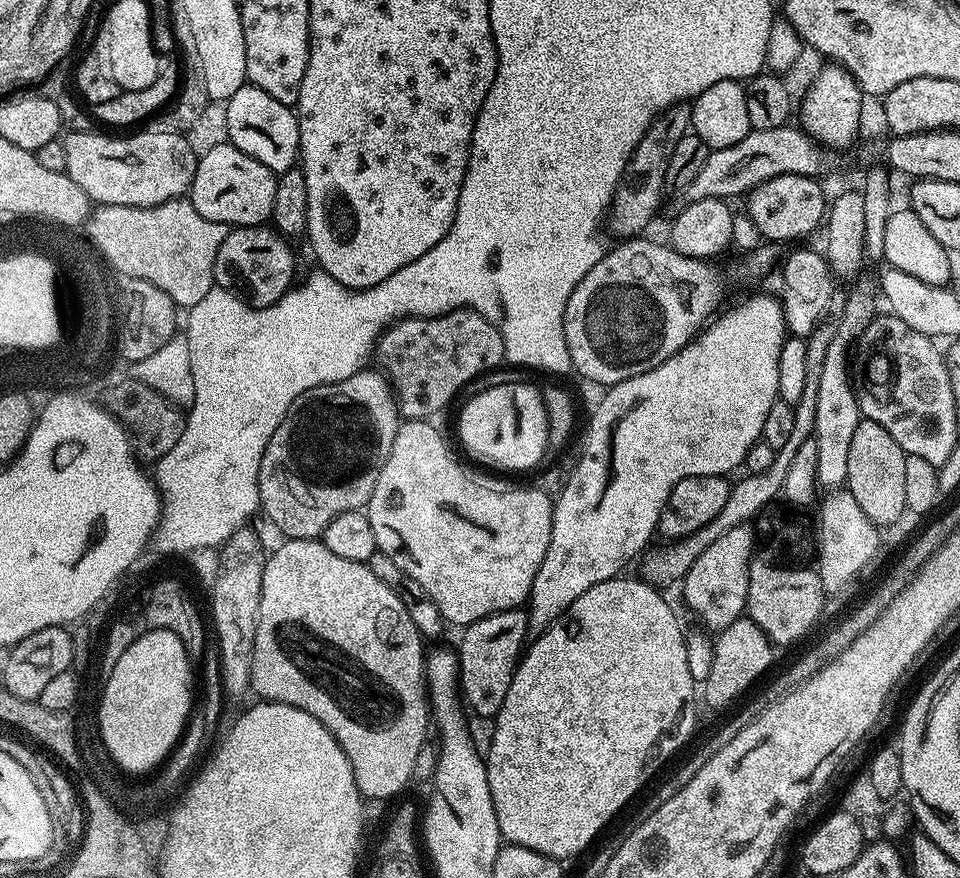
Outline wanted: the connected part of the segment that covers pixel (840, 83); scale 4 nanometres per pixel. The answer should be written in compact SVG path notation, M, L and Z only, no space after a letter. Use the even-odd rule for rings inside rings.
M828 62L824 69L817 74L812 80L812 85L808 88L808 93L804 96L804 101L798 104L798 121L799 127L805 130L808 135L816 140L816 143L826 149L841 150L840 148L848 148L857 143L856 135L860 132L860 100L862 101L862 93L860 85L856 83L855 78L841 68L835 62Z

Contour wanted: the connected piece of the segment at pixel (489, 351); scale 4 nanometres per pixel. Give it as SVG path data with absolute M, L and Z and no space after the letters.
M456 308L440 316L406 316L385 328L374 349L377 360L396 393L404 420L428 420L440 412L475 376L504 360L504 339L481 312Z

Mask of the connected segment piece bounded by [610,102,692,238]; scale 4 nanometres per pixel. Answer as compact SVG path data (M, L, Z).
M684 102L672 104L654 118L654 122L638 142L638 146L632 152L632 159L624 167L624 174L620 177L620 183L616 186L616 192L612 195L610 205L612 228L620 235L620 238L639 237L643 233L640 231L655 218L660 203L666 199L664 191L666 166L670 162L670 157L674 154L678 142L682 142L682 138L689 135L691 127L691 107Z

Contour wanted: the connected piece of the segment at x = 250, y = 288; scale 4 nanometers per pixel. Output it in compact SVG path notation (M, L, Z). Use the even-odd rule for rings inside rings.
M272 226L232 228L218 246L218 258L212 275L215 287L224 288L254 308L268 308L277 304L285 292L293 287L292 248L287 239Z

